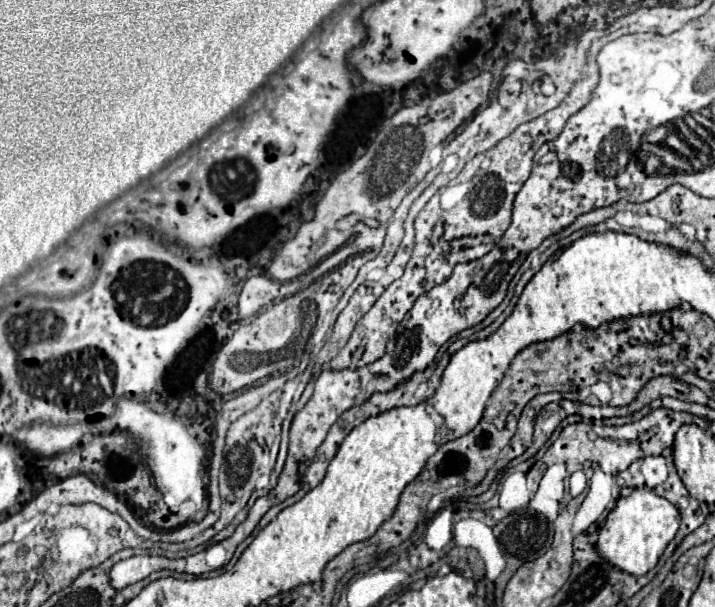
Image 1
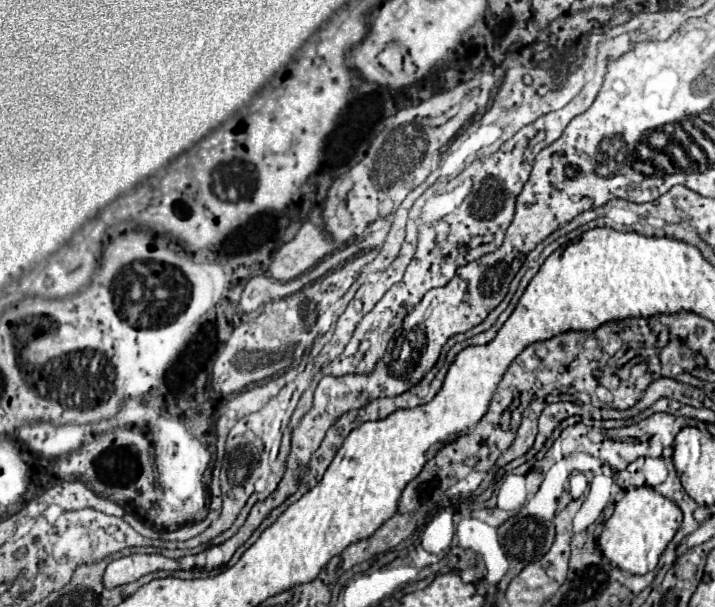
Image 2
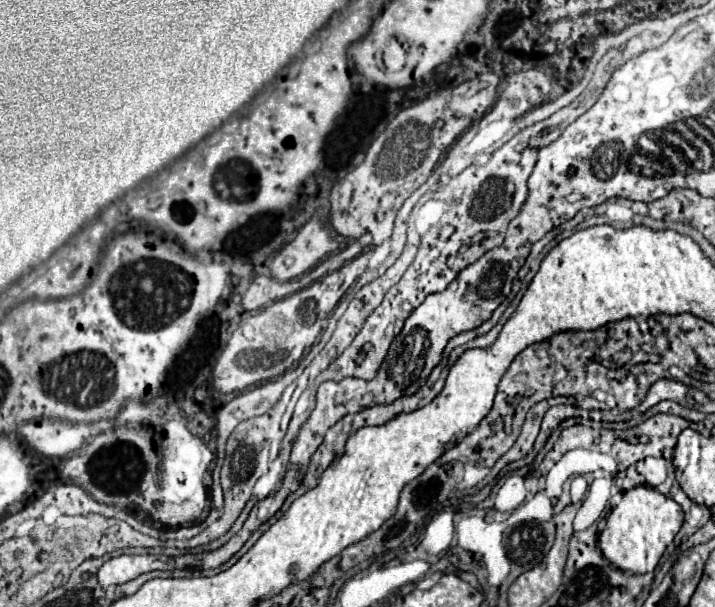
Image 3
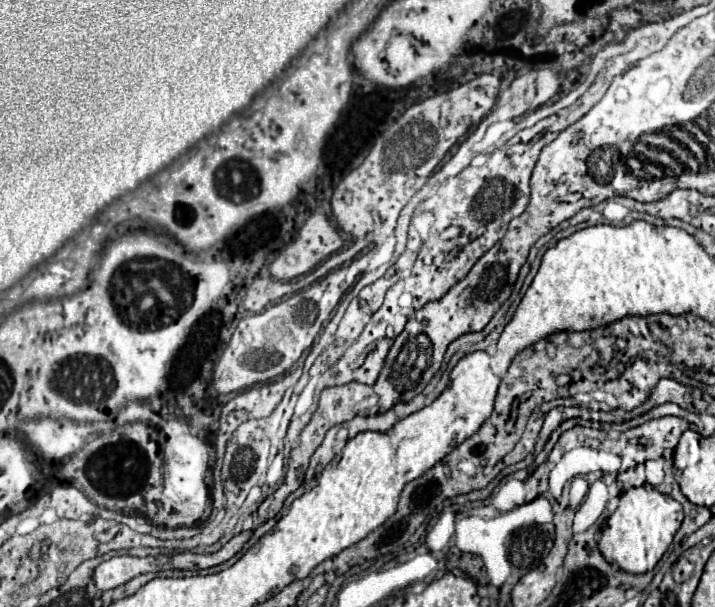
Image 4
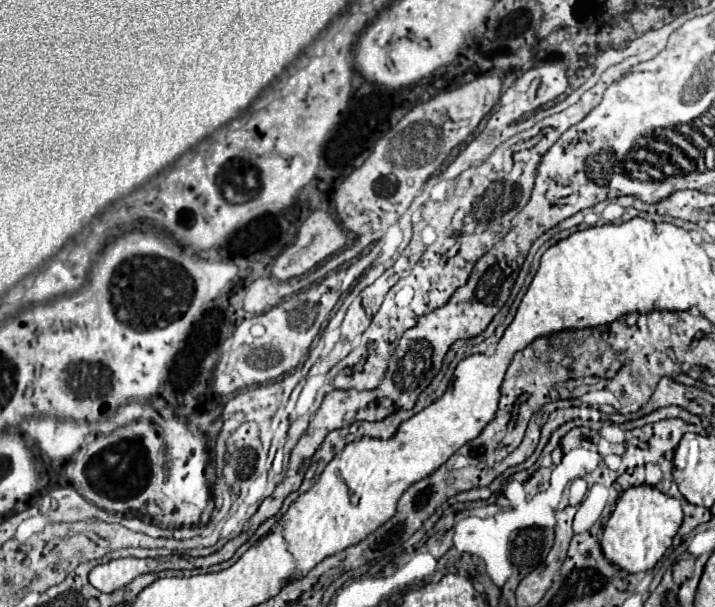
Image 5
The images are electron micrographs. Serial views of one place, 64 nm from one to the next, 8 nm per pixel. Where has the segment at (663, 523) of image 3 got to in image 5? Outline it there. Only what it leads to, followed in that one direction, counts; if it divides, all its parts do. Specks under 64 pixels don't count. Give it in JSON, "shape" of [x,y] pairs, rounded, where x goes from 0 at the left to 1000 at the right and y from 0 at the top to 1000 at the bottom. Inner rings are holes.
{"shape":[[[906,797],[887,801],[867,814],[862,840],[856,843],[853,857],[845,867],[839,903],[845,916],[870,939],[881,946],[903,942],[912,939],[917,926],[929,916],[929,909],[937,903],[940,886],[948,876],[951,863],[954,863],[954,834],[945,820],[926,814],[923,807]]]}

